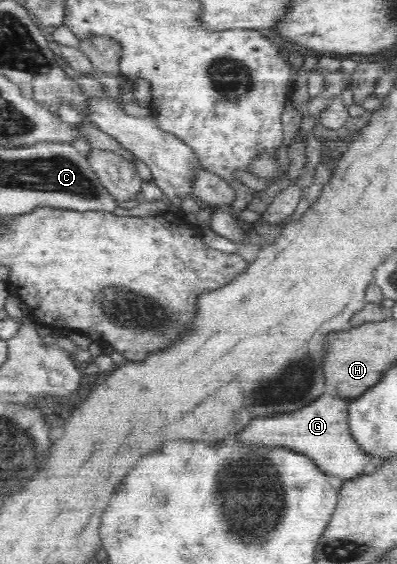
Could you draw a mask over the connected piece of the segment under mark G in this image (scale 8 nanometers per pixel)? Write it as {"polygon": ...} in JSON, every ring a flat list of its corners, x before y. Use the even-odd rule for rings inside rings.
{"polygon":[[330,391,294,414,256,419,250,423,246,433,234,438,245,443,266,443,273,447,286,447,309,457,324,475,335,475,347,481,370,463,370,459,362,456,350,438,350,431,347,430,347,405,347,399,340,399]]}

